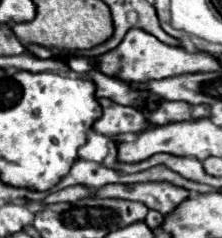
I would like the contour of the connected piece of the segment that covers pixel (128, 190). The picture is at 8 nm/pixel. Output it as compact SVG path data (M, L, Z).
M135 183L135 185L105 185L99 189L97 197L113 197L113 199L129 199L141 201L149 209L155 209L163 215L169 215L181 199L189 197L189 191L175 187L171 183Z

